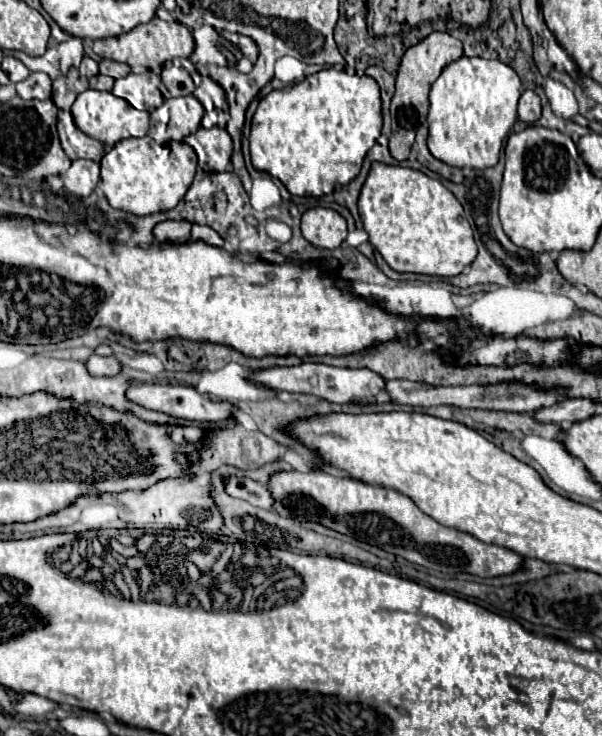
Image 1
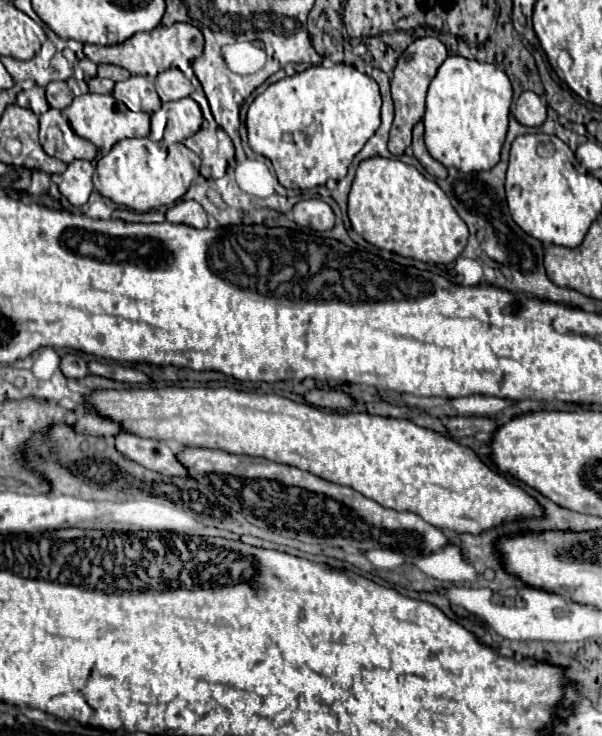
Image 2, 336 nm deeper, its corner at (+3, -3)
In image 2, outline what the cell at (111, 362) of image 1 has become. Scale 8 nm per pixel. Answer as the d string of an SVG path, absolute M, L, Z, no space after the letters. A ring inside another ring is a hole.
M65 354L61 358L61 372L65 374L65 378L71 378L71 380L81 380L81 378L89 376L87 362L75 354Z

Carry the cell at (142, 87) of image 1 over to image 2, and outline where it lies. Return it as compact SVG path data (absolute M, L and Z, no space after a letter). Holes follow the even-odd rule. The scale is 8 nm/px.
M129 76L117 82L113 96L133 112L157 112L161 108L155 84L147 76Z

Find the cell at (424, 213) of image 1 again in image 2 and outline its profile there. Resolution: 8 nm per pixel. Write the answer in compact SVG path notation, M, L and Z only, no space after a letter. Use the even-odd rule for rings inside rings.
M375 156L359 164L349 194L349 220L369 244L421 262L451 264L469 238L467 224L453 210L447 194L415 166L395 158Z

